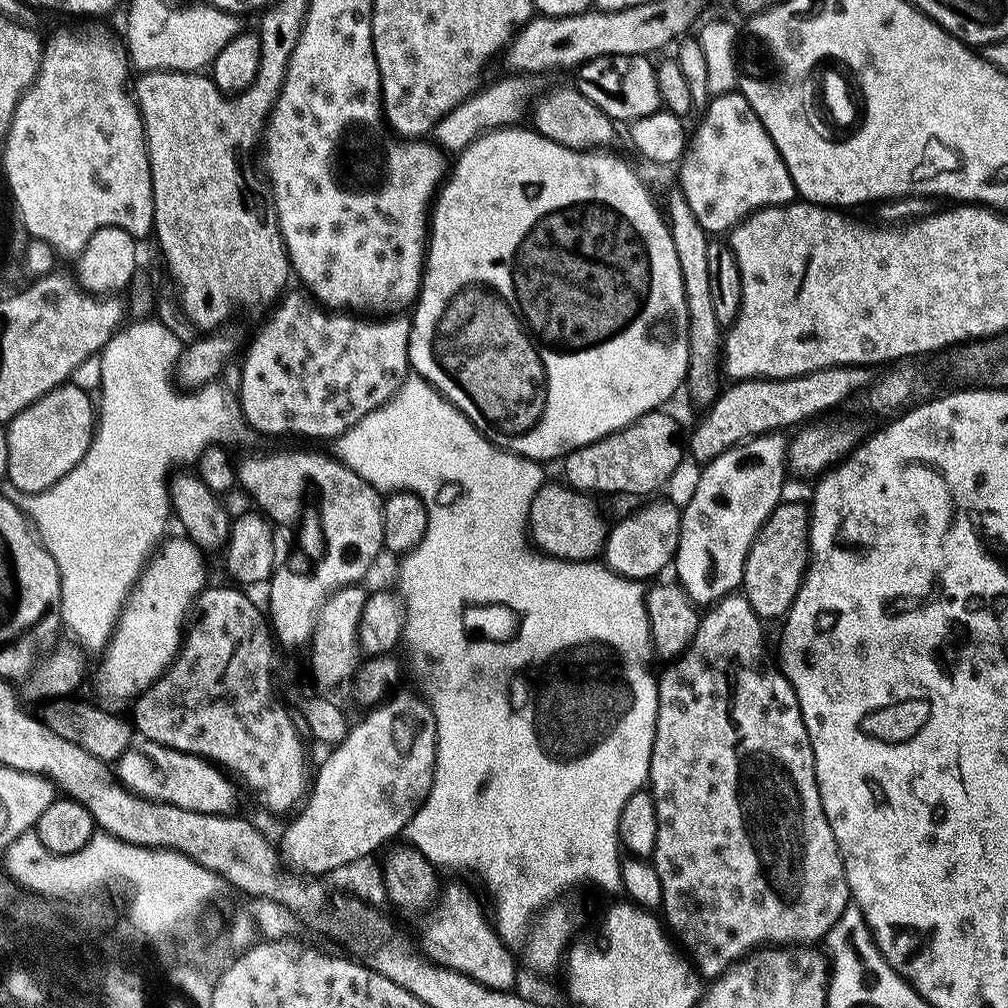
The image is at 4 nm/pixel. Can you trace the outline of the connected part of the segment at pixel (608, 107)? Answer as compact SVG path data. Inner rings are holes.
M603 56L590 60L578 72L580 93L590 98L590 102L594 102L602 114L624 126L658 114L664 108L664 103L658 88L657 65L652 62L647 56Z

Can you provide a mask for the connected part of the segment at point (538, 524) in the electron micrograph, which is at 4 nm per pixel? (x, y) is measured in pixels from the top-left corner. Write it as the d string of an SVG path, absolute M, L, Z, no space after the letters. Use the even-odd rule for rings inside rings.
M563 482L545 483L534 498L528 519L533 545L555 560L568 560L572 564L599 561L605 555L610 528L609 525L604 525L604 516L595 502L597 503L589 493L576 492Z

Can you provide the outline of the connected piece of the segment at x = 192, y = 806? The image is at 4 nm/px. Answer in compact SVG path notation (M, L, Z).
M153 741L133 743L118 765L118 780L136 796L154 803L166 803L197 814L227 816L235 813L236 788L233 777L211 760L180 753Z

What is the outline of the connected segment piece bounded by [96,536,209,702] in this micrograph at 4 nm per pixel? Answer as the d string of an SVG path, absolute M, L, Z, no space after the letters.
M184 536L171 540L164 542L161 550L145 568L140 582L125 604L116 632L105 649L102 658L104 660L98 670L96 680L99 692L108 698L137 701L144 697L153 685L168 672L183 647L184 627L191 606L209 583L205 553Z

